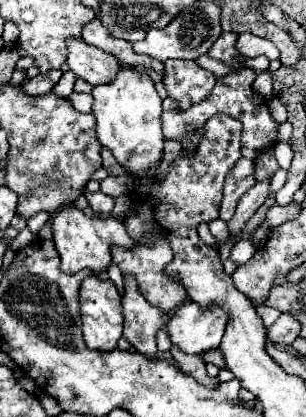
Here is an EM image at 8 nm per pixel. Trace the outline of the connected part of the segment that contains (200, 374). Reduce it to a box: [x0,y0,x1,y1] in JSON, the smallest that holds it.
[171,349,219,389]

